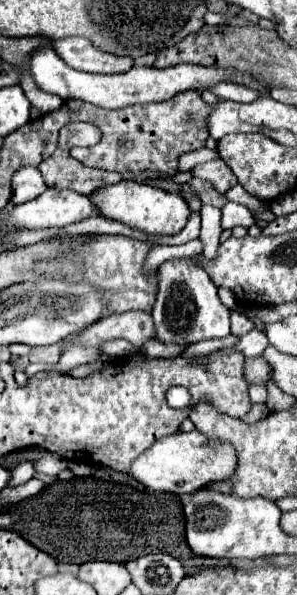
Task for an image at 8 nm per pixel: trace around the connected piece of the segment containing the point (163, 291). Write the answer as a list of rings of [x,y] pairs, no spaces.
[[[171,258],[159,266],[157,298],[153,304],[153,320],[157,328],[157,340],[175,344],[193,344],[207,338],[225,336],[225,314],[229,310],[217,296],[217,286],[207,272],[191,258]]]

